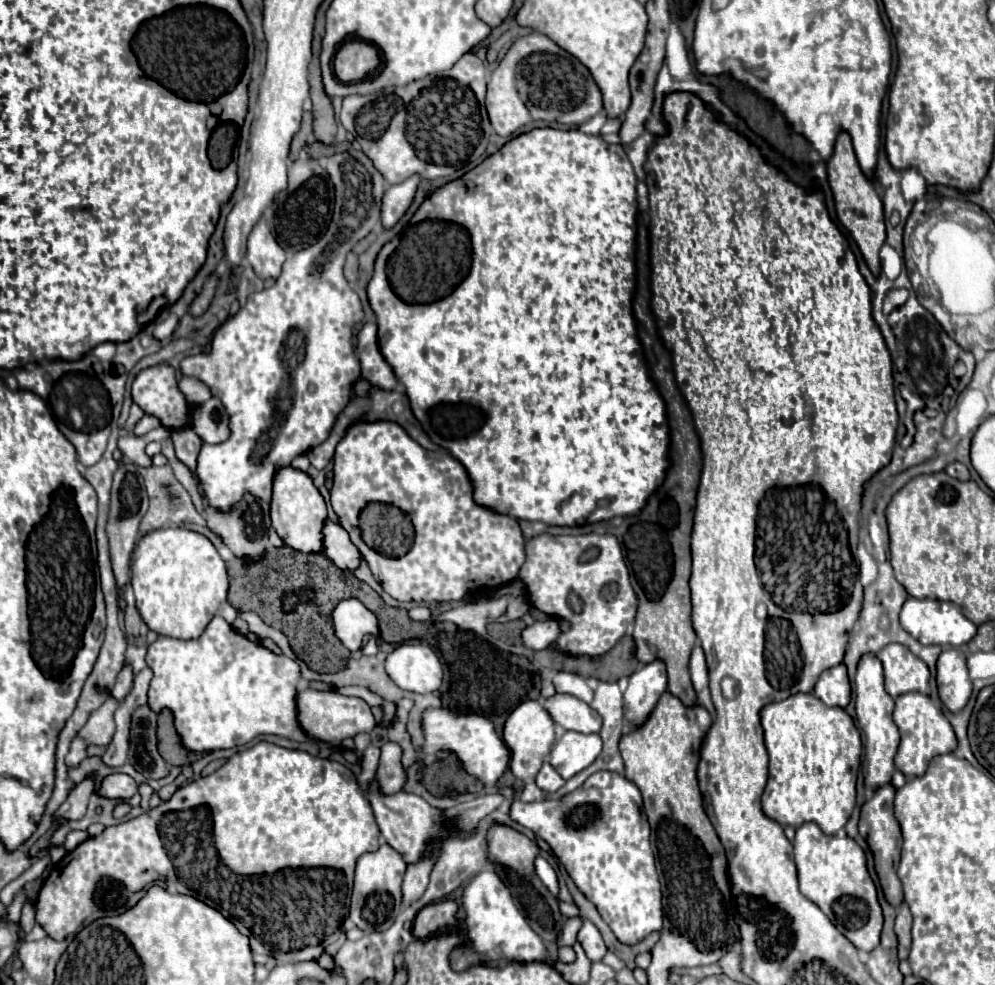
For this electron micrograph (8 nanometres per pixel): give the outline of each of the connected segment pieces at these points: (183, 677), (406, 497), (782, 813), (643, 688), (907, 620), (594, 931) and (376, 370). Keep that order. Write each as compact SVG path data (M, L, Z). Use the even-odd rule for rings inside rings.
M214 616L210 620L210 624L206 626L204 634L196 640L178 640L178 638L168 638L168 636L158 636L156 642L152 642L148 646L148 652L146 652L146 664L152 668L154 672L154 678L150 682L150 690L148 690L148 702L150 702L150 708L160 712L162 708L170 708L172 714L174 714L174 724L176 724L176 730L182 738L182 744L184 748L188 750L194 750L194 752L202 752L202 750L222 750L222 748L236 748L236 746L244 746L248 744L250 740L254 740L256 736L260 734L276 734L276 736L282 736L282 738L290 738L290 740L296 740L296 742L314 742L314 744L320 744L320 740L308 736L304 732L304 728L300 726L300 720L298 720L298 708L296 708L296 696L298 696L298 680L300 680L300 664L288 656L278 656L274 654L272 650L264 648L262 644L258 642L252 642L248 640L246 636L238 634L222 616Z
M374 422L374 424L356 424L348 430L344 440L336 446L334 454L334 484L330 490L330 502L338 514L340 526L350 534L354 546L360 548L362 558L368 562L372 576L392 598L400 602L458 602L470 590L478 594L492 594L498 586L504 586L518 578L518 572L524 564L524 536L520 524L512 516L496 514L488 508L474 504L472 484L464 466L452 455L442 450L424 450L414 442L404 428L392 422ZM368 502L386 502L394 504L406 514L410 514L416 540L410 552L402 558L386 558L370 550L360 538L358 514Z
M794 694L782 702L768 704L764 706L760 720L766 750L770 754L770 776L762 794L764 814L784 826L798 828L806 822L816 822L824 834L838 834L846 826L856 804L856 776L860 768L862 738L854 720L844 708L826 706L822 700L816 700L814 694Z
M662 660L642 664L630 676L624 692L624 716L630 726L640 726L648 718L660 694L666 690L666 680L666 664Z
M908 598L900 612L900 624L908 634L912 634L924 646L932 646L932 644L934 646L964 646L976 636L974 624L968 618L964 618L960 608L952 602Z
M584 920L580 932L578 932L578 942L582 944L586 956L592 960L592 962L598 962L602 960L602 956L606 954L606 946L602 942L602 936L598 932L598 928L590 922L590 920Z
M366 322L362 326L362 330L358 332L356 354L358 354L358 360L360 360L364 380L368 380L372 386L378 386L378 388L384 388L384 390L396 388L398 380L396 380L390 364L384 360L384 356L378 350L376 324L374 322Z

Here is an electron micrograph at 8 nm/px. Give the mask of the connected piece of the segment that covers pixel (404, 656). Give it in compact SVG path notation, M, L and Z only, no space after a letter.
M422 642L400 644L386 658L386 674L408 692L434 692L442 684L442 664Z

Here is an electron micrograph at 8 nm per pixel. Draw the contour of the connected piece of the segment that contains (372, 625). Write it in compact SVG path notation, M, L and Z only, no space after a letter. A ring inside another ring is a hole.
M348 598L336 604L332 612L332 624L336 636L350 652L360 650L362 638L366 634L378 634L376 616L356 598Z

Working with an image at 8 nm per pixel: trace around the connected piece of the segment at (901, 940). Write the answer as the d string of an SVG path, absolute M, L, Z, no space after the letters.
M902 902L898 906L898 916L896 916L896 936L898 936L898 958L900 960L908 958L908 952L910 952L910 944L912 944L910 928L912 928L912 914L908 910L908 904Z

